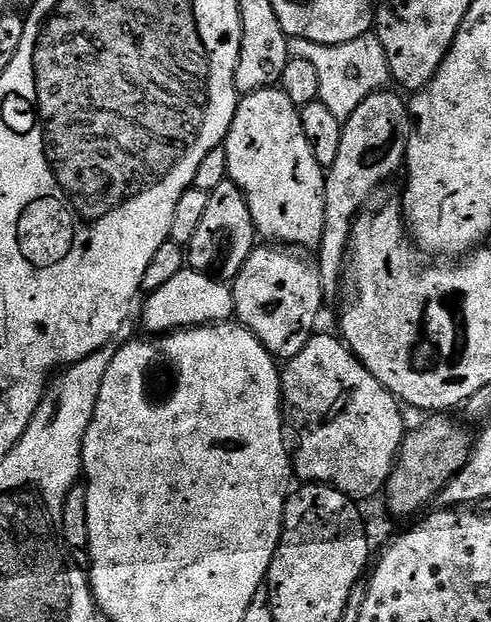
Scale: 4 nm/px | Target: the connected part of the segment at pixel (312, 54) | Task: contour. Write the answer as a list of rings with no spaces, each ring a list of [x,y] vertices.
[[[364,33],[359,39],[351,39],[351,43],[339,43],[338,45],[320,45],[314,41],[290,40],[290,57],[307,59],[311,67],[315,67],[319,75],[319,100],[335,115],[335,119],[345,122],[367,99],[367,95],[380,93],[390,84],[389,64],[387,55],[379,43],[379,39],[372,33]]]

